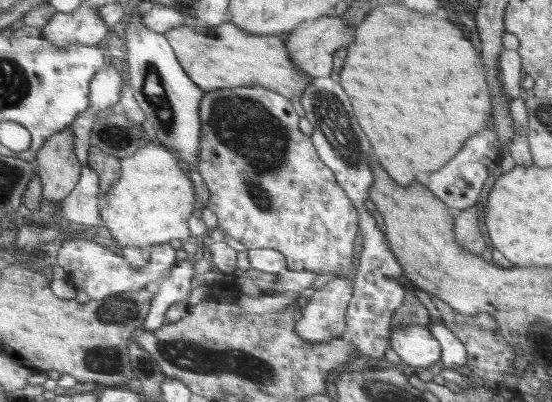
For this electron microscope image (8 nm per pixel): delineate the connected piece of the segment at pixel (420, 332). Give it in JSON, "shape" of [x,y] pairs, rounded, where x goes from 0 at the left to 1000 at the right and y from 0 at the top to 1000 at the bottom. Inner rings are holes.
{"shape":[[[746,806],[707,823],[705,856],[725,886],[730,910],[793,915],[801,905],[801,858],[772,811]]]}

